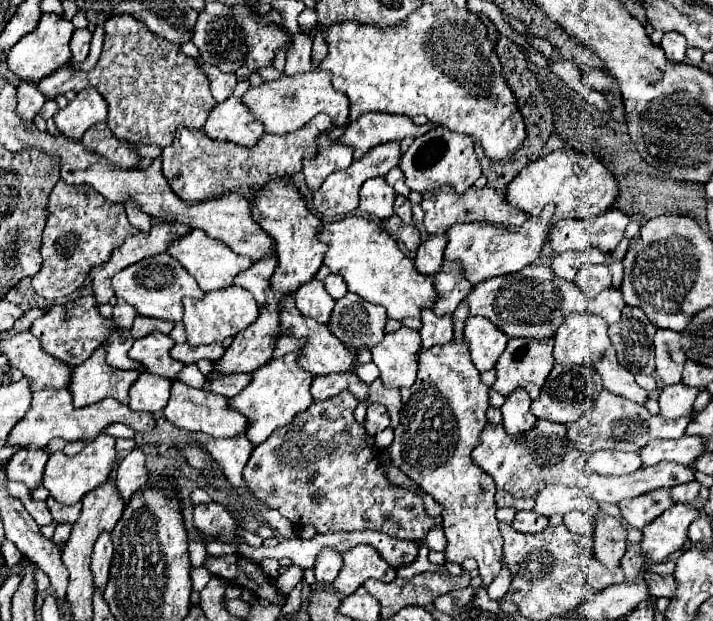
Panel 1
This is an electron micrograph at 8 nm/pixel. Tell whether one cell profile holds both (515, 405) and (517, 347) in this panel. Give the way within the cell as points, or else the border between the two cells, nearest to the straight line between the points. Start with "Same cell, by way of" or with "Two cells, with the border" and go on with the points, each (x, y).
Two cells, with the border (506, 398), (508, 398), (508, 396), (512, 394), (513, 391), (522, 389), (528, 393), (528, 396), (530, 396), (530, 398), (533, 401)

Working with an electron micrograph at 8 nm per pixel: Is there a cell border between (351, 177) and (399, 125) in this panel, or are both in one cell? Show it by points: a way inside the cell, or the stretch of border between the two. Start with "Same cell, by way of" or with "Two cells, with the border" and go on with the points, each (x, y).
Two cells, with the border (353, 160), (359, 160), (366, 152), (369, 152), (376, 146), (380, 146), (380, 144), (386, 144), (386, 142), (400, 143)

